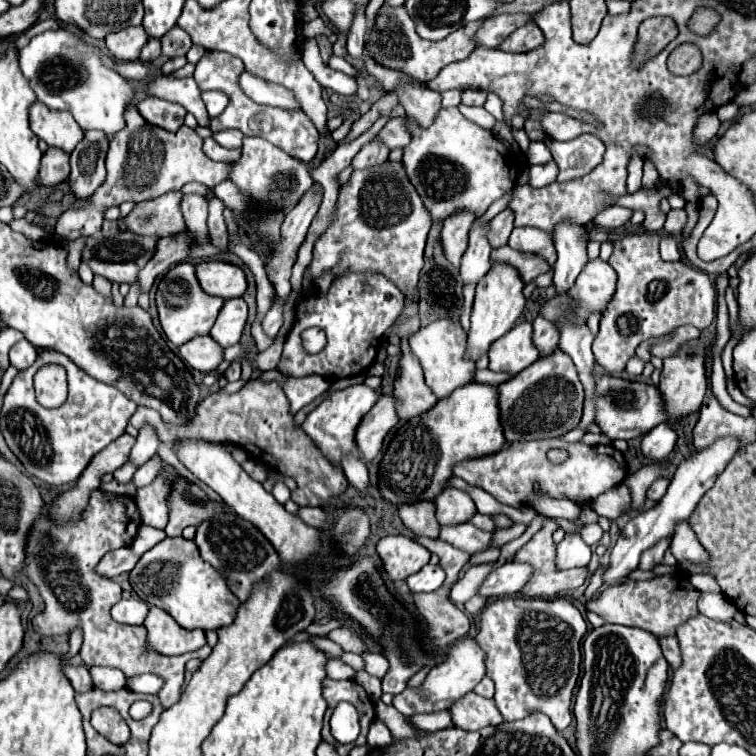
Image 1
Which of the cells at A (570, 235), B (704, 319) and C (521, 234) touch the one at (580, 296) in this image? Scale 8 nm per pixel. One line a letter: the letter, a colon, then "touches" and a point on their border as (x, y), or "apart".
A: touches (575, 281)
B: touches (615, 285)
C: apart

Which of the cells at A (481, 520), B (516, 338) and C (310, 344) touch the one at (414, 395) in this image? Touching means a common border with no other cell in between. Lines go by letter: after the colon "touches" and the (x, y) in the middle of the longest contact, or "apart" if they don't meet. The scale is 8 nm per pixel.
A: apart
B: apart
C: apart

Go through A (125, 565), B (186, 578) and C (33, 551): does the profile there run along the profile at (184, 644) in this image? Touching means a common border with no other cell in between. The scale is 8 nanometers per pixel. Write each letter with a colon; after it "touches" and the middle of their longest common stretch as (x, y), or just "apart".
A: apart
B: touches (175, 619)
C: touches (163, 653)

